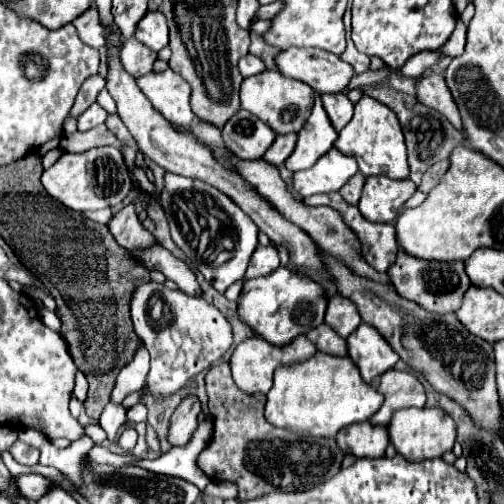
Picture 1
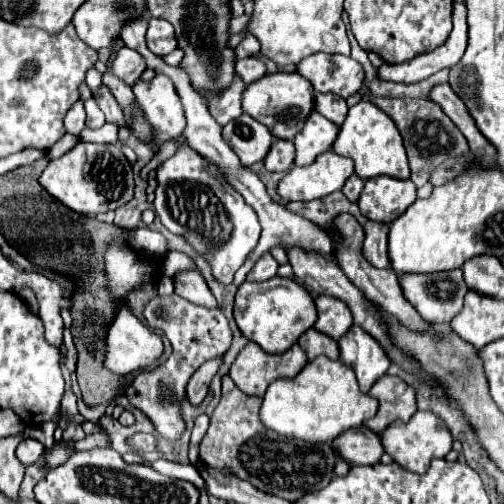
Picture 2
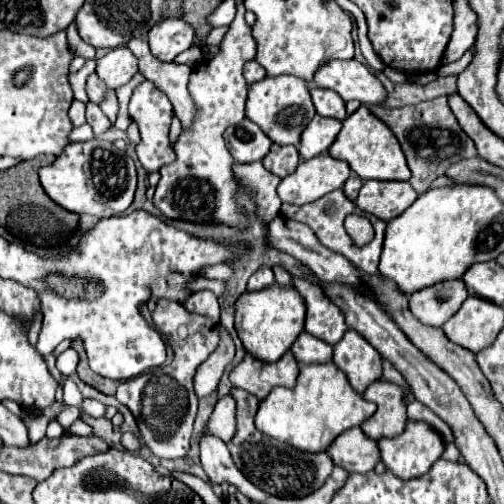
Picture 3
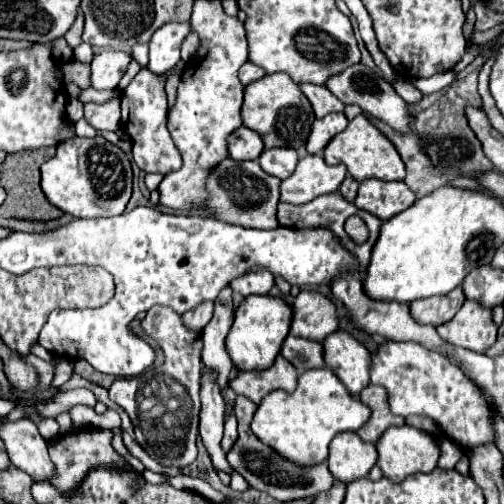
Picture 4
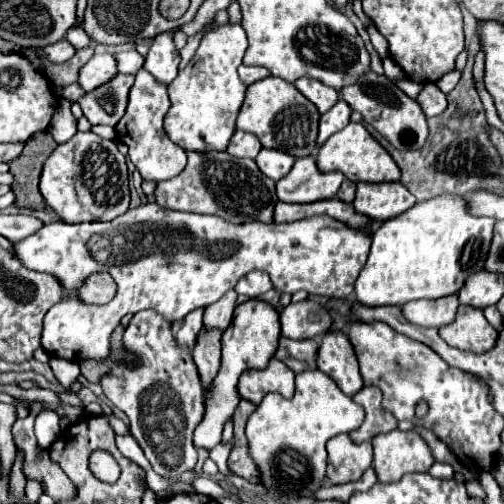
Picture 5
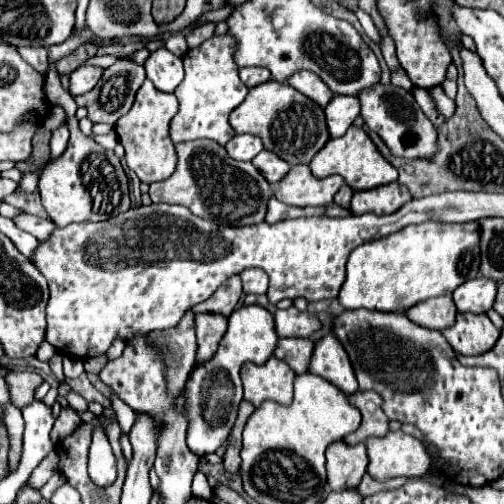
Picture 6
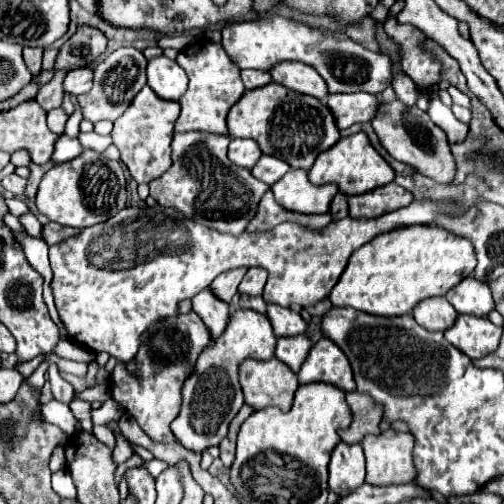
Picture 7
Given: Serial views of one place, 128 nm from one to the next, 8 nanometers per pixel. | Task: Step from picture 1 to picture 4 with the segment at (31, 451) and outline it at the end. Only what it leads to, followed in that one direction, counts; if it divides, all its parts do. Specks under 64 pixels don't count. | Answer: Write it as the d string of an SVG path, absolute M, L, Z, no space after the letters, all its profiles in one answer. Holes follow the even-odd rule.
M76 388L76 390L68 390L68 392L58 392L56 396L48 398L44 404L36 404L36 410L42 418L56 418L58 414L64 414L68 412L70 408L78 406L78 404L84 404L84 406L90 406L94 408L96 406L96 396L86 390L86 388Z

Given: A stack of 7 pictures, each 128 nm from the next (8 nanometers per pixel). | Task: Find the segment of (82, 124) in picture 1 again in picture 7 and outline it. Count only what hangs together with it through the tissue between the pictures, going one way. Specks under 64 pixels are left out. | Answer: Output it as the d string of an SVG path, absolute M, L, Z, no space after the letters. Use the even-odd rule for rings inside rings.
M118 48L104 62L100 62L94 68L92 90L88 94L78 96L78 104L84 112L84 118L90 122L98 122L98 120L114 122L116 118L120 118L126 112L128 104L132 104L134 96L146 86L146 64L148 60L136 48Z

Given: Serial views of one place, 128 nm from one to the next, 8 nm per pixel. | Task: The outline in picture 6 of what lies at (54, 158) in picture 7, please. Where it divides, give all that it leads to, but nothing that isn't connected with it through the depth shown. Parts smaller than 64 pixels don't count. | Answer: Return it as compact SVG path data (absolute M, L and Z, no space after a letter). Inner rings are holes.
M66 124L58 126L58 128L52 132L52 140L50 140L50 152L52 152L52 156L50 156L50 160L58 158L58 156L60 156L60 154L66 150L68 136L70 136L70 132L68 132ZM40 170L36 174L24 174L22 180L18 182L18 192L34 192L36 190L36 184L38 184L38 176L40 176Z

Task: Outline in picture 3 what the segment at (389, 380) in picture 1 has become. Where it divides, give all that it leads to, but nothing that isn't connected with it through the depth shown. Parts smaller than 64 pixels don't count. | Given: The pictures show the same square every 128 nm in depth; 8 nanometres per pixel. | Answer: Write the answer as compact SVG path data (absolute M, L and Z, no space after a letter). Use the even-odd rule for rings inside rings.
M388 380L372 382L364 398L376 402L378 410L370 420L364 420L362 430L372 440L380 440L384 436L398 436L406 428L406 404L404 404L404 390Z

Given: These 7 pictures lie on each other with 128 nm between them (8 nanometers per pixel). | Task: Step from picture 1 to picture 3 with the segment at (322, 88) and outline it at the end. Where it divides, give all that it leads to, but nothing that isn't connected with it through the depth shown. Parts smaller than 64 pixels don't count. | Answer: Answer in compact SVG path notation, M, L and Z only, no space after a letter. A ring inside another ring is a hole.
M332 60L316 70L314 84L334 90L342 100L360 100L362 104L382 104L386 98L384 86L358 60Z

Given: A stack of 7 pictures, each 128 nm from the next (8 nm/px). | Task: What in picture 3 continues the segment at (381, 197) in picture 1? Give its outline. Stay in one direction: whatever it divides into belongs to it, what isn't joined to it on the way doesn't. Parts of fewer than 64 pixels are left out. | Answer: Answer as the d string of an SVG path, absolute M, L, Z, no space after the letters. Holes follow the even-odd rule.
M366 180L360 188L356 206L362 212L374 214L376 218L388 222L400 216L418 194L410 186L410 182L382 182L382 180Z

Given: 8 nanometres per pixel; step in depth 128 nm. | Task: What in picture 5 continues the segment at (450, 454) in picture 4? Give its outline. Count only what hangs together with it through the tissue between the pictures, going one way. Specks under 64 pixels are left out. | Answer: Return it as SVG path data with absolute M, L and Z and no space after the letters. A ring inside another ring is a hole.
M436 462L428 472L434 478L452 478L454 476L454 468L450 464L444 464L444 462Z

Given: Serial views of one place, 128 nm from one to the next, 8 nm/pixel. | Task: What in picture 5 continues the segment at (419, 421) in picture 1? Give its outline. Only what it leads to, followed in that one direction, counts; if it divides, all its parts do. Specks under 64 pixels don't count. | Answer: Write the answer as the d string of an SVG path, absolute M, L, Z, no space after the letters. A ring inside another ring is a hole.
M392 430L372 440L374 470L380 482L396 482L408 472L428 472L434 456L426 440L410 430Z

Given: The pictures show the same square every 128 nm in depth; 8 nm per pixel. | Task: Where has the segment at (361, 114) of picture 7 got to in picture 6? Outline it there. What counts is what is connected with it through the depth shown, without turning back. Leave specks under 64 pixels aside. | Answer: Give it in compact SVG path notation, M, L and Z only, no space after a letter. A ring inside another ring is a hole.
M334 96L324 112L330 138L338 138L348 130L348 126L352 126L354 118L360 114L360 102L356 100L356 96Z

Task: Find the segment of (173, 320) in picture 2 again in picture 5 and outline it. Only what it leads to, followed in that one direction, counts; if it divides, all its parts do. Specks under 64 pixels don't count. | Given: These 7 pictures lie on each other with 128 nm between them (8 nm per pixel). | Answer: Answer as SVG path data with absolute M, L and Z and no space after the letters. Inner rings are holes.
M152 310L134 314L124 332L124 346L126 350L122 362L116 364L100 382L106 398L130 418L130 434L138 440L152 468L160 468L160 476L166 476L162 468L174 468L174 476L194 470L196 446L192 444L192 434L196 424L200 424L200 416L204 416L204 388L192 360L192 350L176 344L170 332L170 322Z

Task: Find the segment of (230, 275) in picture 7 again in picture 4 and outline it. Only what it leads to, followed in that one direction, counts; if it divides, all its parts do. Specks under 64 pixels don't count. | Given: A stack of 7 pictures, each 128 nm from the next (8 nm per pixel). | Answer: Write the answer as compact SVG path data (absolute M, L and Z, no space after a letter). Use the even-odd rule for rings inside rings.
M222 288L220 296L216 298L214 318L202 332L204 350L202 350L202 364L206 370L216 372L216 382L226 388L229 386L229 374L232 370L232 360L226 350L226 336L230 332L234 320L232 308L232 288Z

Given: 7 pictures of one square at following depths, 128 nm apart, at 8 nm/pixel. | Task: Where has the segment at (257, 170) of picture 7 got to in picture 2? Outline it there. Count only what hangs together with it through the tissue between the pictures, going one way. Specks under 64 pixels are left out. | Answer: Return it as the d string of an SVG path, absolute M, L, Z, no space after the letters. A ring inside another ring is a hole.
M274 140L264 164L270 172L284 172L290 170L294 164L294 142L290 140Z

